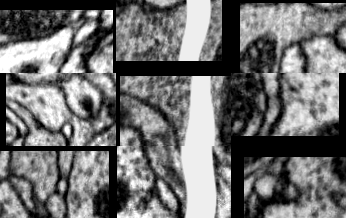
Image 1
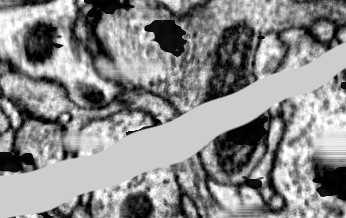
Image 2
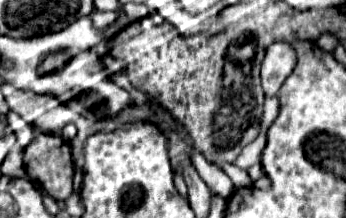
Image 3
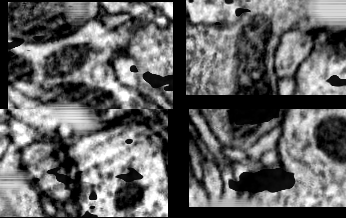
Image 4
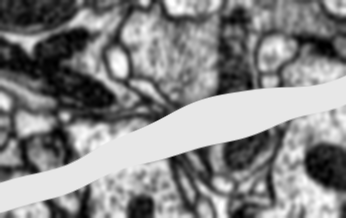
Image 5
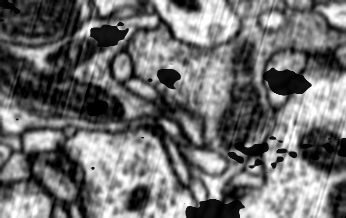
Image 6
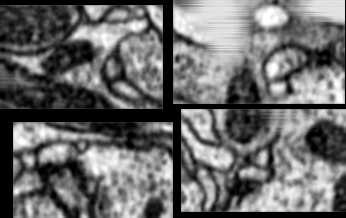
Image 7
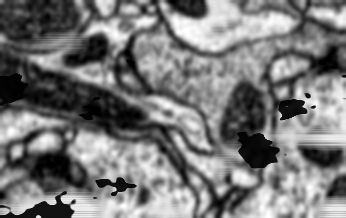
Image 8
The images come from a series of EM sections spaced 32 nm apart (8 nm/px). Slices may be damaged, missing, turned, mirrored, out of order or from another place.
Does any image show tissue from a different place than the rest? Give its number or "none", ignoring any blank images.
none

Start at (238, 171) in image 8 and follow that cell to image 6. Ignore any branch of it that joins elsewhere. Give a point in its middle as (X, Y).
(244, 180)

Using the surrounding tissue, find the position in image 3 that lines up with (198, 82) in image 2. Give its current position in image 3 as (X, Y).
(203, 91)

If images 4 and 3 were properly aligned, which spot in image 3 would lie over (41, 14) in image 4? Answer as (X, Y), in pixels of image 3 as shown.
(34, 13)

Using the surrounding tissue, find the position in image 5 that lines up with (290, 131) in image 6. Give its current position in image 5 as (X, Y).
(297, 148)

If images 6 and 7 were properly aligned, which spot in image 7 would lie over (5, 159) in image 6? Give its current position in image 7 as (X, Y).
(17, 171)

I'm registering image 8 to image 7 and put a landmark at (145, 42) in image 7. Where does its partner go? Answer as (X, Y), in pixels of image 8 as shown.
(156, 38)

